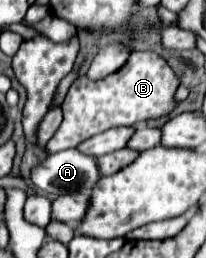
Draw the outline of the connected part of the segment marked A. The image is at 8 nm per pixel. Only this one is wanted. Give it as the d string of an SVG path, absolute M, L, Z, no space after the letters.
M76 148L62 150L62 152L56 152L56 154L48 154L44 162L40 162L38 166L34 166L30 170L32 186L38 192L46 192L46 194L54 194L54 196L82 194L82 190L92 190L94 184L98 182L98 178L100 178L100 174L98 174L94 158L86 156L86 154L80 154Z

